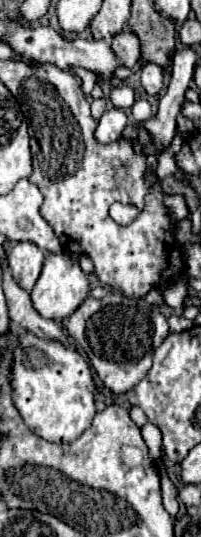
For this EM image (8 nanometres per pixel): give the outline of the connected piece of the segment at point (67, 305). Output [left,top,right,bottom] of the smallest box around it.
[30,254,90,320]

